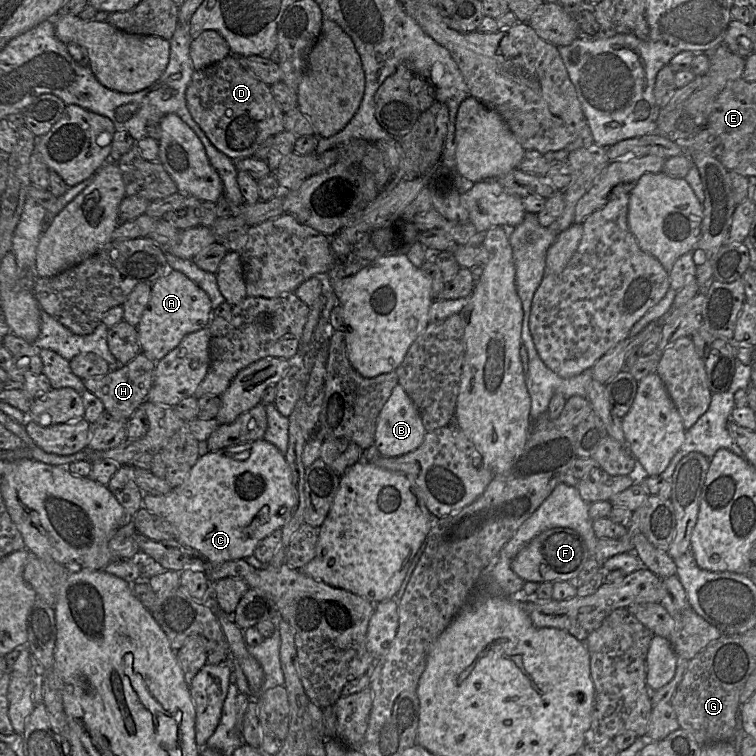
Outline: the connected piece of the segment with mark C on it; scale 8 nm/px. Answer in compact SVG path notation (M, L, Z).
M265 439L208 452L198 459L184 484L165 496L146 495L143 499L143 508L172 524L176 530L174 540L212 564L253 556L261 540L290 521L294 505L295 488L286 457Z

